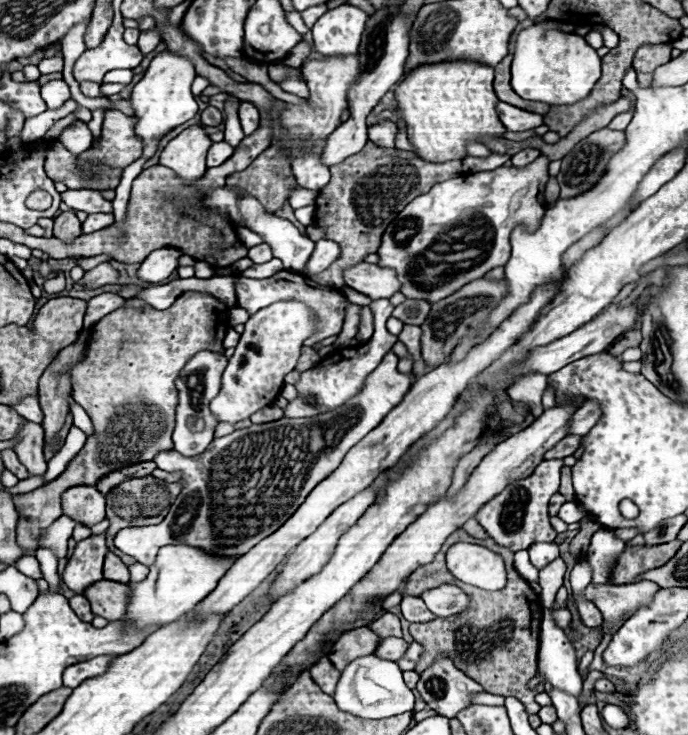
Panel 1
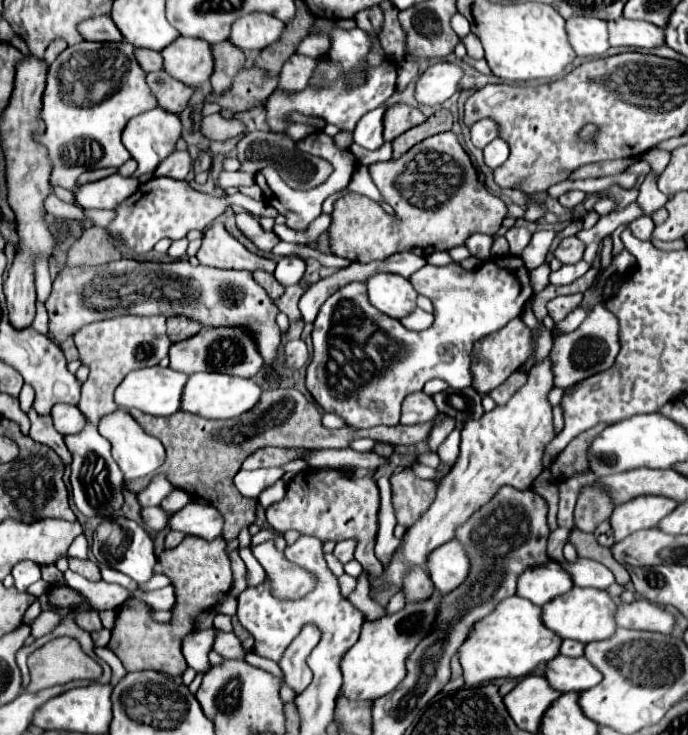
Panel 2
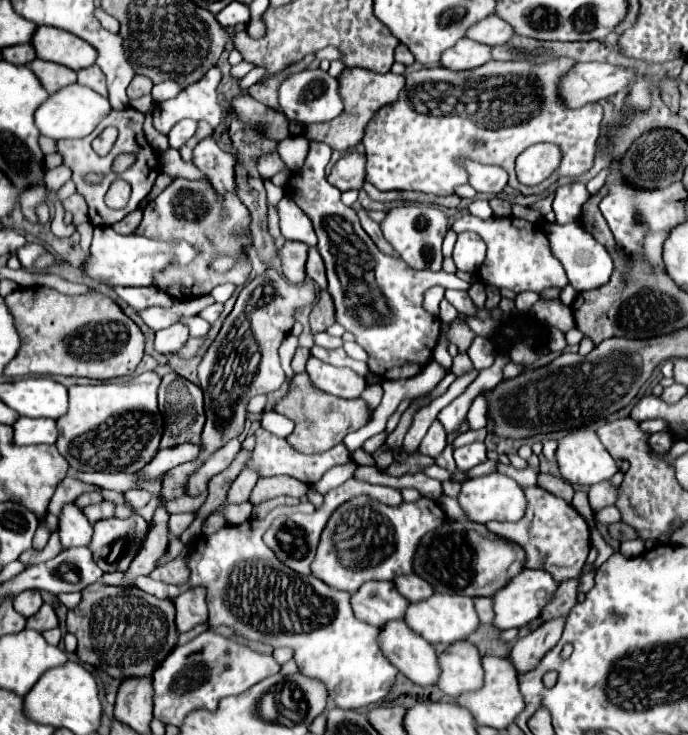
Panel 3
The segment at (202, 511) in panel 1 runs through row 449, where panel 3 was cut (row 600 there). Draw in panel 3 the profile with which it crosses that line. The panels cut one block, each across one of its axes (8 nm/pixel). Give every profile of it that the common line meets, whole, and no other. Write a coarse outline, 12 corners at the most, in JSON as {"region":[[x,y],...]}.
{"region":[[266,520],[195,541],[188,588],[210,626],[294,648],[338,708],[388,696],[398,668],[350,592],[282,566]]}

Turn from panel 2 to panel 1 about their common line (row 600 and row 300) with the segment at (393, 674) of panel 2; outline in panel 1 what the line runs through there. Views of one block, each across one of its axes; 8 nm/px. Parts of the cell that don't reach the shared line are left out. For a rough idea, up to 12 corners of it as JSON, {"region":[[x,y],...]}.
{"region":[[546,156],[414,198],[378,266],[438,302],[538,228]]}

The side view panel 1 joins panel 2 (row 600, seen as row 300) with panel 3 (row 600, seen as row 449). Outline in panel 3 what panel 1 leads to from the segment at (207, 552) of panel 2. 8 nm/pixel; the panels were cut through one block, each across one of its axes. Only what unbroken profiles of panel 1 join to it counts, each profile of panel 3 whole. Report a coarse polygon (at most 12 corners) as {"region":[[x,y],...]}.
{"region":[[102,582],[66,626],[116,680],[152,678],[180,636],[170,598]]}

